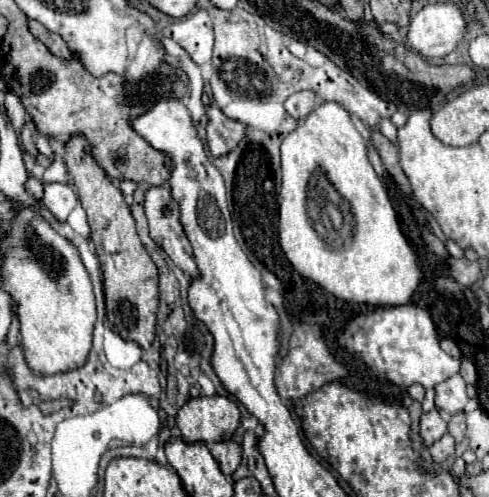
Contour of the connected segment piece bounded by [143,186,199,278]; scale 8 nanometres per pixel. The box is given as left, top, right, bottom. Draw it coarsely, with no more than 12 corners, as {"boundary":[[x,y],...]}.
{"boundary":[[169,188],[145,192],[151,238],[189,276],[191,244]]}

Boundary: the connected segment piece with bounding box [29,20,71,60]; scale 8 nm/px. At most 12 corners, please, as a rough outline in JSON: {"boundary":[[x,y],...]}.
{"boundary":[[29,20],[29,32],[37,36],[61,60],[71,52],[61,36],[49,32],[37,20]]}

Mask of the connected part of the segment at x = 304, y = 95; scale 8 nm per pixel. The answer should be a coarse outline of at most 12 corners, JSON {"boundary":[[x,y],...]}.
{"boundary":[[313,90],[295,92],[285,100],[289,116],[303,120],[315,106]]}

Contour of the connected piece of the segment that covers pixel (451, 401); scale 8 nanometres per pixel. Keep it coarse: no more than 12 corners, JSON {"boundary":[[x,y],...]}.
{"boundary":[[455,374],[435,386],[435,406],[457,414],[467,404],[465,380]]}

